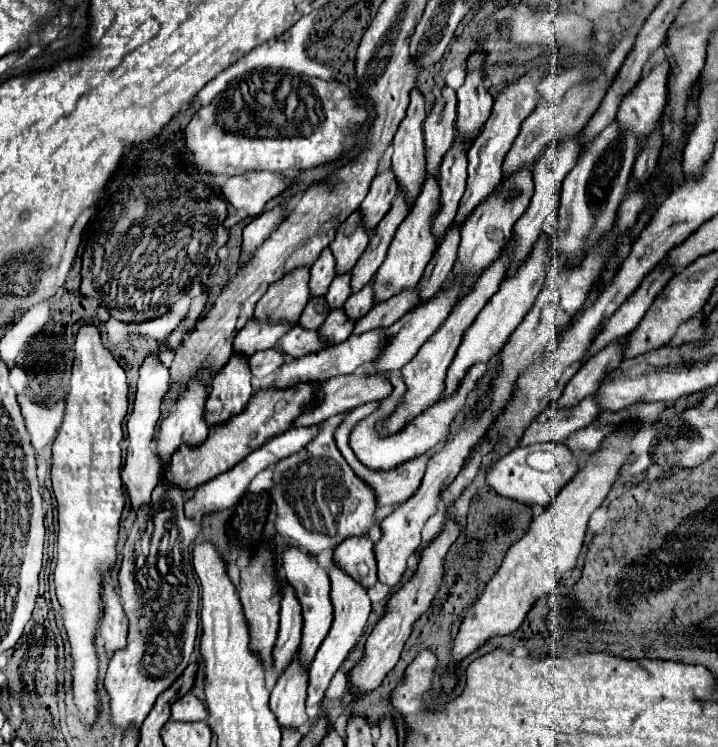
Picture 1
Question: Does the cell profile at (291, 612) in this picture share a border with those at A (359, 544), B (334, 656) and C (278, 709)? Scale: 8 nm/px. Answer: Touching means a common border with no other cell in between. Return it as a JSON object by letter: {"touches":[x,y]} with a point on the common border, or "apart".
{"A":"apart","B":"apart","C":{"touches":[287,666]}}

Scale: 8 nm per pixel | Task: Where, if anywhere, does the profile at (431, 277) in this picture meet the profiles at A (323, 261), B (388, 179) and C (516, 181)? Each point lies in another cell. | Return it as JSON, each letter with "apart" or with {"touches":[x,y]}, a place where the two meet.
{"A":"apart","B":"apart","C":{"touches":[457,249]}}

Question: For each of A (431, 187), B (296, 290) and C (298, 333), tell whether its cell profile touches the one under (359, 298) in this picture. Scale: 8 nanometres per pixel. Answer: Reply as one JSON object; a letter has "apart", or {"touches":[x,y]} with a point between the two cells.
{"A":{"touches":[374,290]},"B":"apart","C":"apart"}

